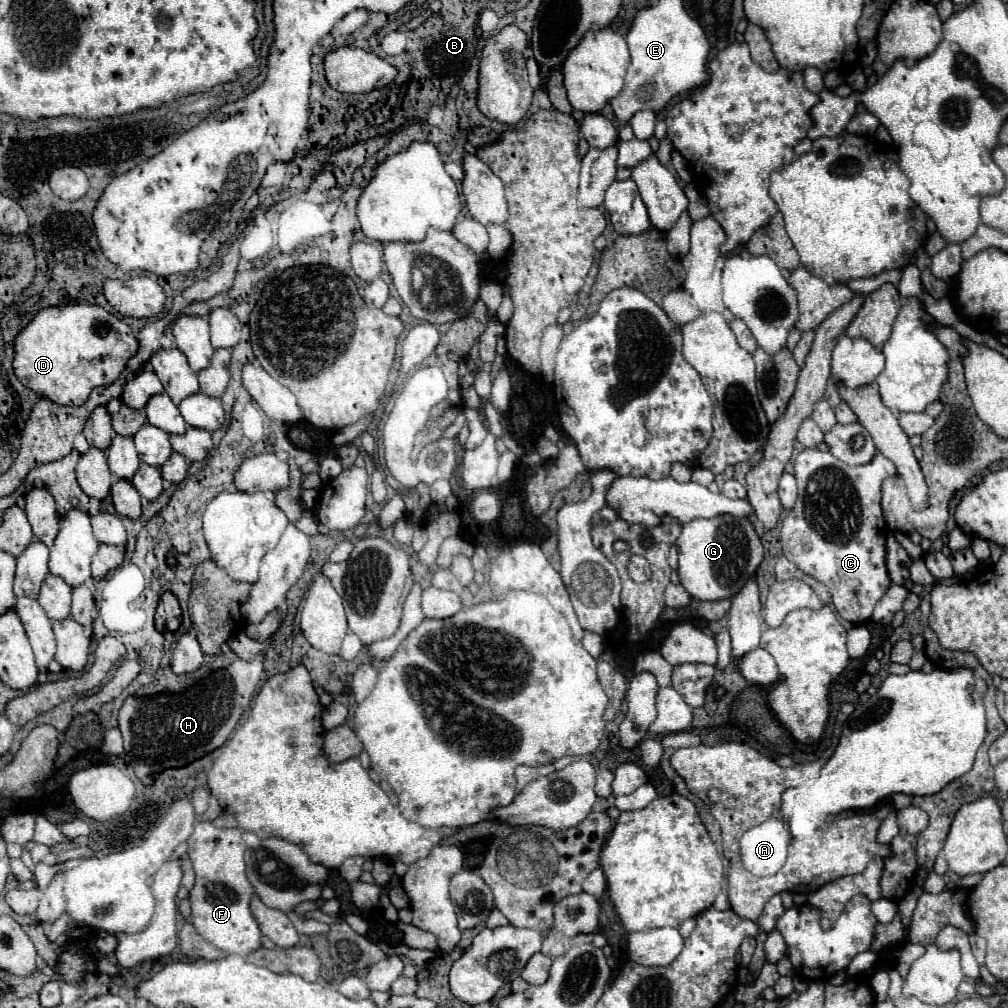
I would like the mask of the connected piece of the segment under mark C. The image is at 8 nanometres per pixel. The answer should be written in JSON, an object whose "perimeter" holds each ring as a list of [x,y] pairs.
{"perimeter":[[[805,449],[795,459],[795,479],[799,487],[799,497],[781,525],[783,555],[791,563],[795,563],[803,573],[827,585],[837,613],[855,625],[863,625],[871,617],[875,603],[885,595],[891,585],[885,565],[887,525],[881,511],[881,485],[887,477],[893,475],[895,465],[879,451],[875,453],[875,459],[871,463],[859,467],[849,467],[841,459],[833,457],[829,451],[819,449]]]}

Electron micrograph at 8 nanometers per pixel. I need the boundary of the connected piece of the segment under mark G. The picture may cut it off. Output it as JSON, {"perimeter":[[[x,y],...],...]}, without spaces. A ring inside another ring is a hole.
{"perimeter":[[[719,515],[711,519],[693,519],[681,527],[679,579],[687,593],[699,601],[717,601],[733,597],[755,575],[763,561],[763,545],[747,517]]]}

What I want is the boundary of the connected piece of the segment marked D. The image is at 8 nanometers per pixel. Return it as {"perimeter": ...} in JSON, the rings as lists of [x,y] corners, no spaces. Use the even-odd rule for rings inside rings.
{"perimeter":[[[65,305],[41,309],[15,339],[13,369],[19,381],[59,405],[83,405],[93,389],[111,385],[139,343],[131,327],[99,305]]]}

